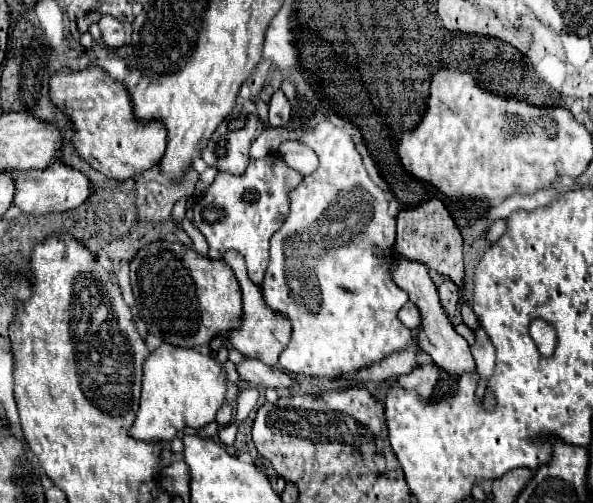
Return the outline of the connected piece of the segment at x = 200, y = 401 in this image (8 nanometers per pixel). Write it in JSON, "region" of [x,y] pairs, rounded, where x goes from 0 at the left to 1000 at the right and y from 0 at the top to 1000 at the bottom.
{"region":[[[275,682],[245,714],[241,738],[238,809],[218,853],[218,865],[234,877],[288,877],[298,857],[312,849],[339,853],[363,837],[369,809],[379,801],[383,750],[356,706],[339,706],[329,694]]]}

